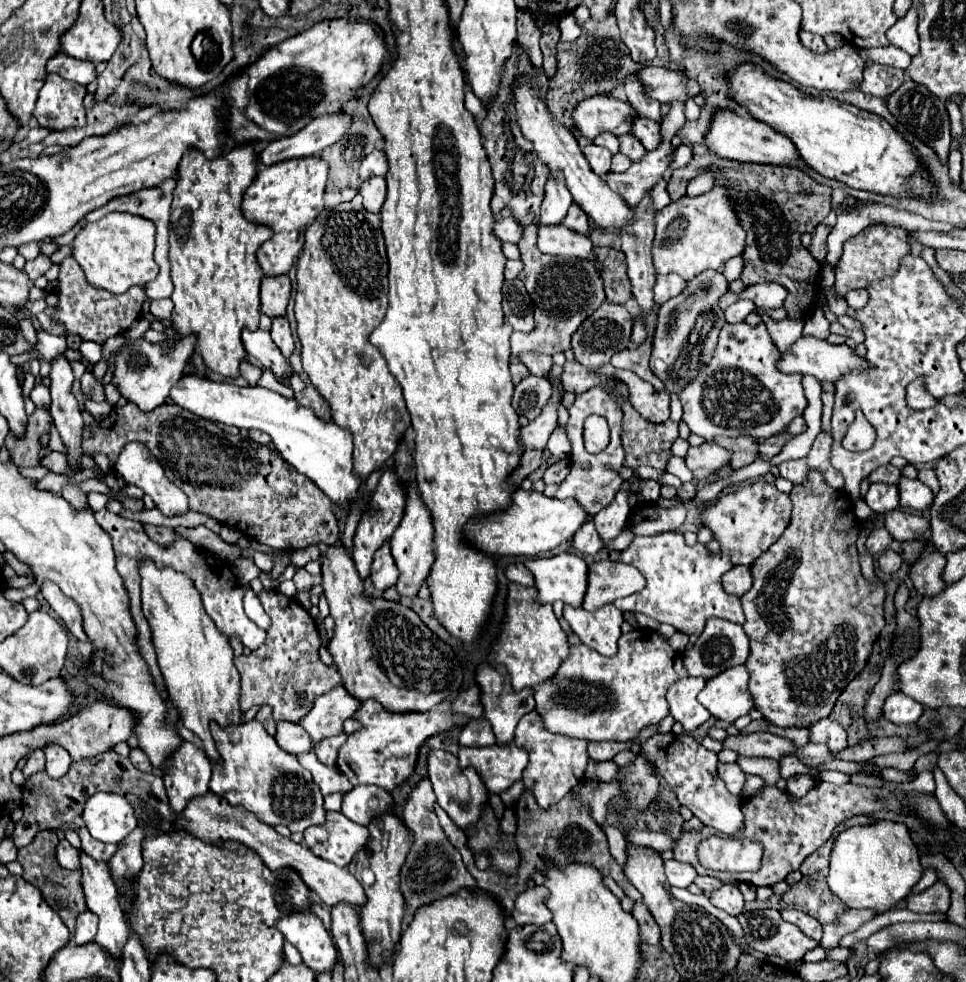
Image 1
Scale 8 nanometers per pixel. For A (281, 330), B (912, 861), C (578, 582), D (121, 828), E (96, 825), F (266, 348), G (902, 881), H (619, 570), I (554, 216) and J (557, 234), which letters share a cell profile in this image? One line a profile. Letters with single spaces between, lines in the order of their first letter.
A
B G
C
D E
F
H
I
J

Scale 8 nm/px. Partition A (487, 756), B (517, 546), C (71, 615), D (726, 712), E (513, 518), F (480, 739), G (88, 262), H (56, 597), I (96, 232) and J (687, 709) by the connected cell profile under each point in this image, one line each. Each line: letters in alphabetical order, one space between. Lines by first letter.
A
B E
C H
D
F
G I
J

